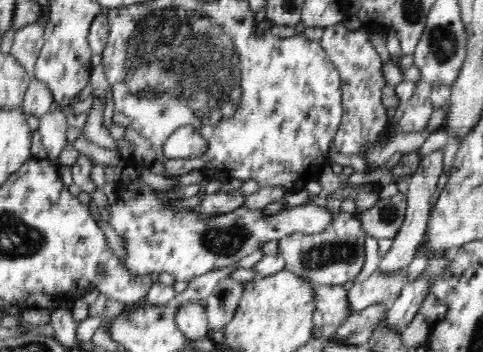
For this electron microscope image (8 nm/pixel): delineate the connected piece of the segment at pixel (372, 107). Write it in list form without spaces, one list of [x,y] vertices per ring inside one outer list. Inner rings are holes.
[[[342,22],[324,28],[320,44],[329,62],[339,71],[342,87],[342,120],[336,131],[333,148],[349,157],[361,157],[368,152],[368,146],[379,141],[383,129],[391,119],[387,118],[387,108],[383,105],[383,61],[373,48],[367,36],[366,25],[351,31]]]

